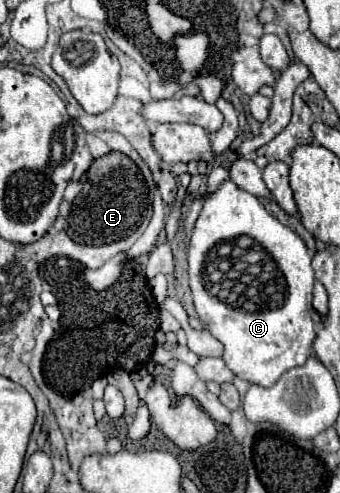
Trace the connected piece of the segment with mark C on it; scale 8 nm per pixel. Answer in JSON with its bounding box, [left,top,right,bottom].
[188,179,316,387]

